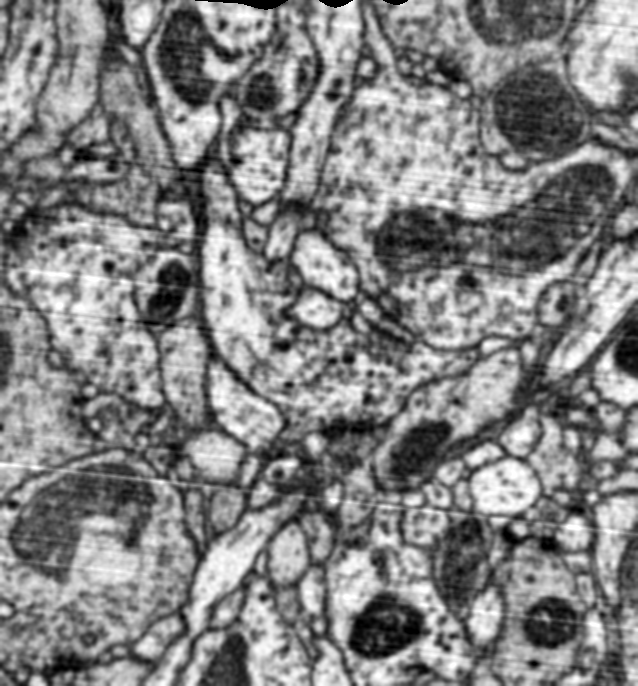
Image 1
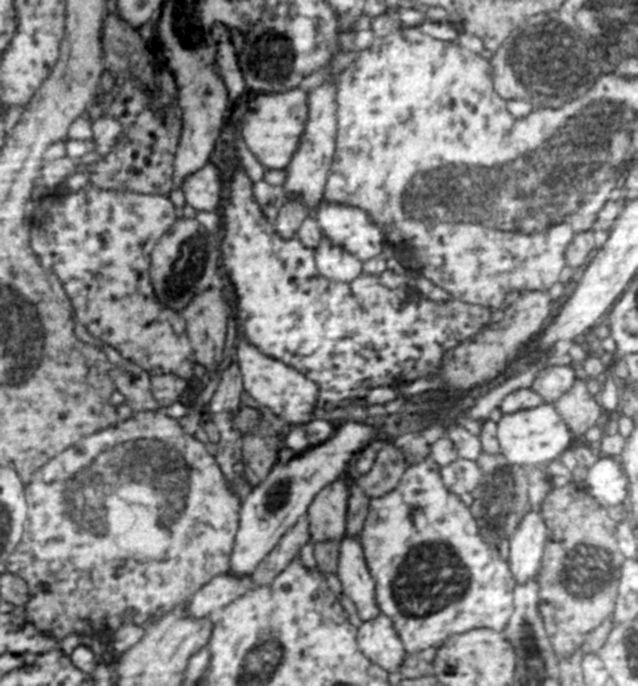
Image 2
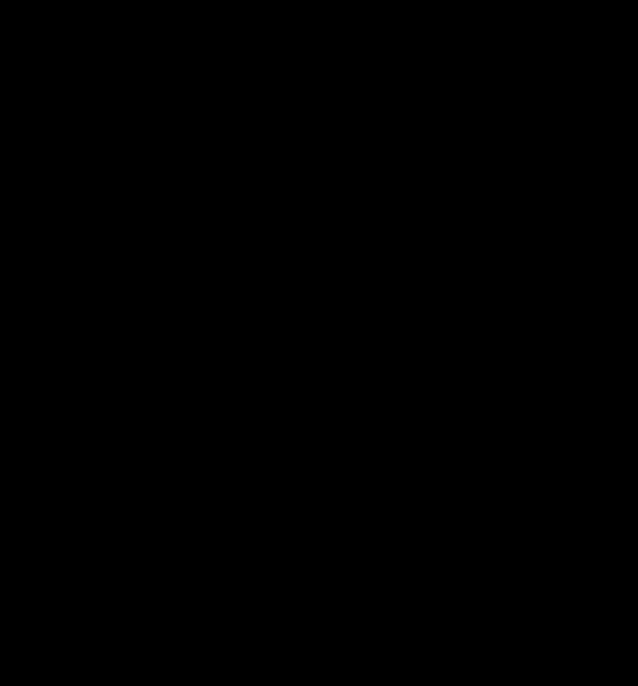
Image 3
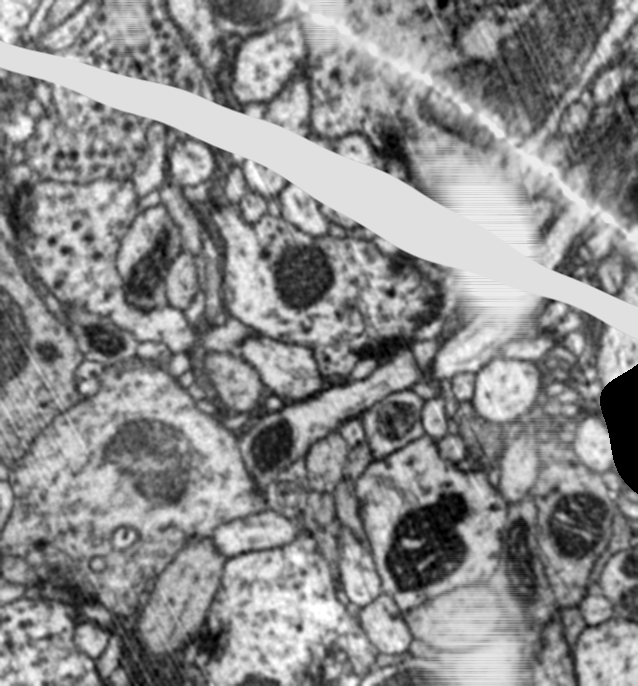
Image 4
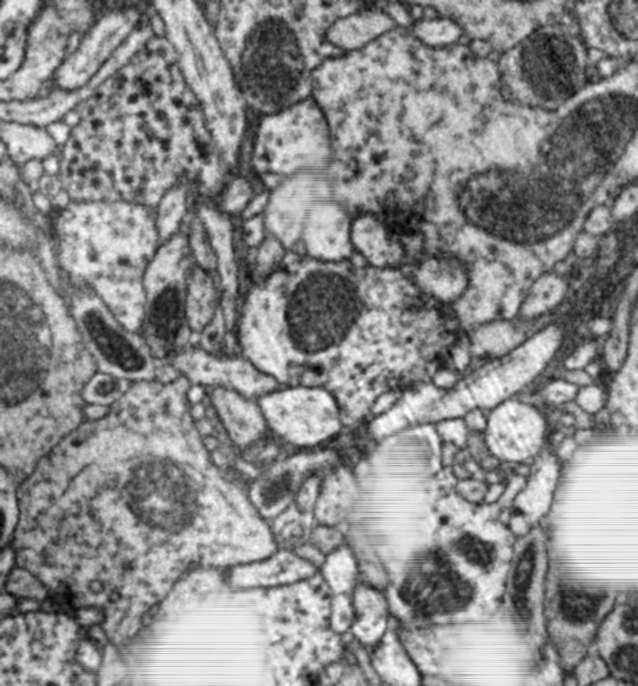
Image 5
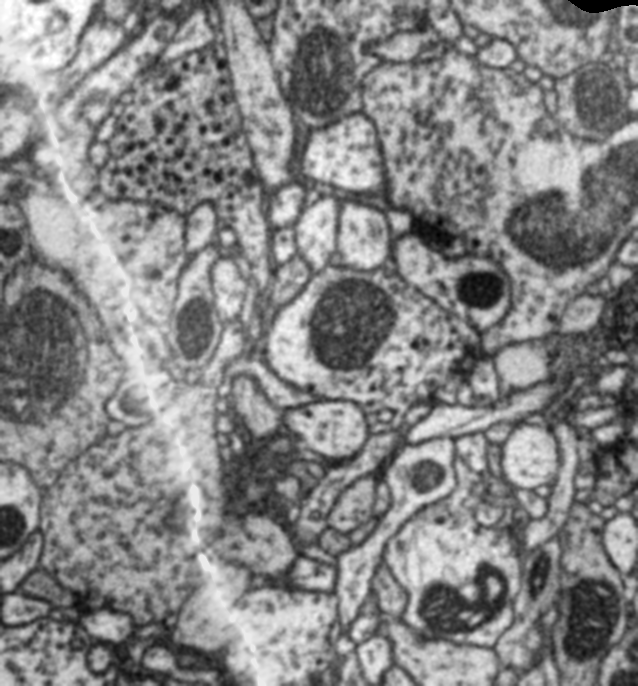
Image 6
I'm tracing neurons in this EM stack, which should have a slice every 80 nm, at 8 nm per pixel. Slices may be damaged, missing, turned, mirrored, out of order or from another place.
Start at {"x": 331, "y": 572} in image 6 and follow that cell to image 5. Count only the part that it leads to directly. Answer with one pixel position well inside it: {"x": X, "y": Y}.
{"x": 285, "y": 567}

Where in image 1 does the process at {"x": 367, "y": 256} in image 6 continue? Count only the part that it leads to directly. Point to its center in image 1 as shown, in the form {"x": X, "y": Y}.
{"x": 313, "y": 309}

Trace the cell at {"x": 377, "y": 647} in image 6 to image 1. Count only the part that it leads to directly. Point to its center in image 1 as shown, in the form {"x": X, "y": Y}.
{"x": 312, "y": 586}

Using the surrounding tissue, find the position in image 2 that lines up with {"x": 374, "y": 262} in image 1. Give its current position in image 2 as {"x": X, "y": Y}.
{"x": 393, "y": 219}

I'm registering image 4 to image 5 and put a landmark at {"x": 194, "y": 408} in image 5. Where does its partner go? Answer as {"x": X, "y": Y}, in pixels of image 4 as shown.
{"x": 182, "y": 372}

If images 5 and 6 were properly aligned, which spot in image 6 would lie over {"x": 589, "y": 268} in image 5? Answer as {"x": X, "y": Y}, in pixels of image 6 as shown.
{"x": 622, "y": 300}

